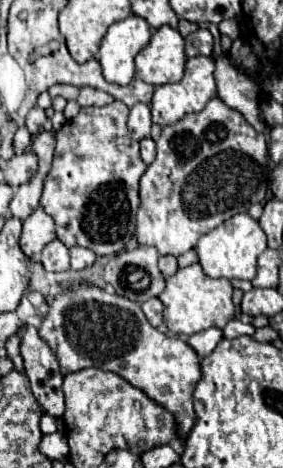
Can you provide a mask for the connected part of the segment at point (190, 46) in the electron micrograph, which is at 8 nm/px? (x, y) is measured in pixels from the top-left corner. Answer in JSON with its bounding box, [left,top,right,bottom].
[185,29,213,57]

